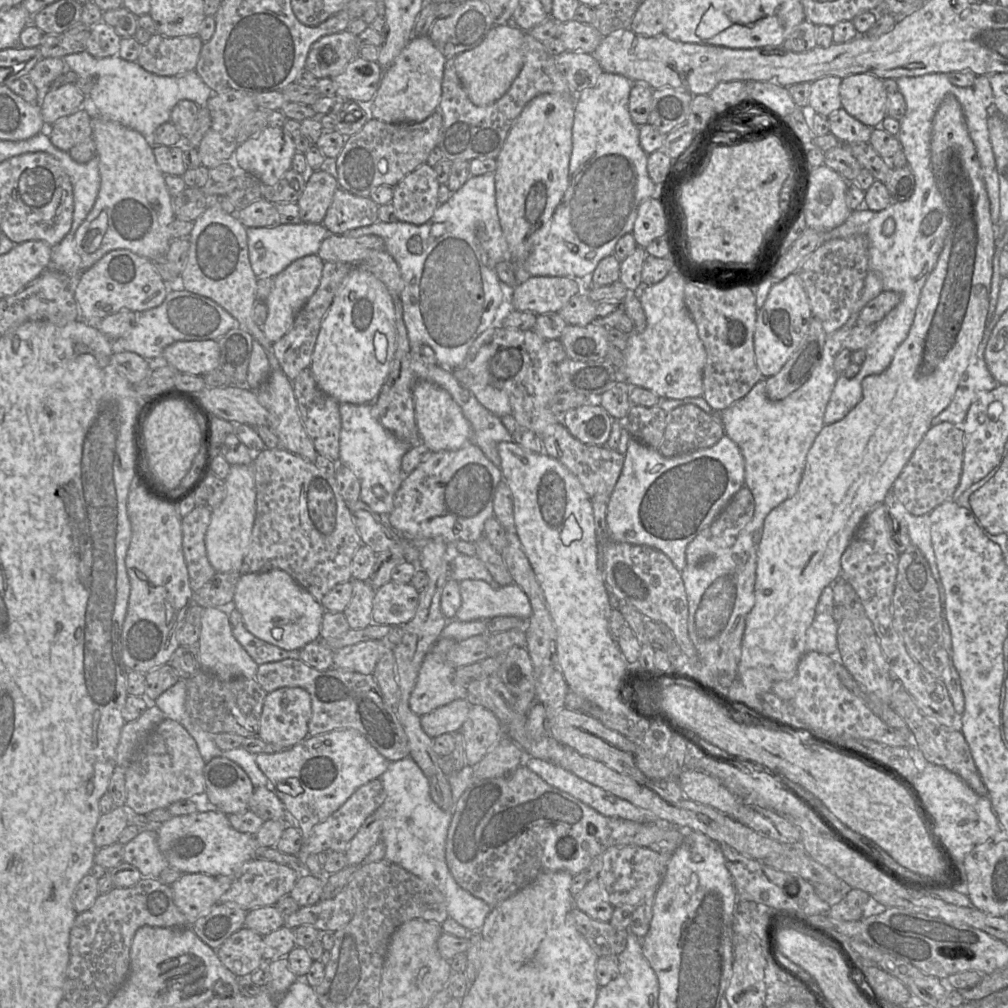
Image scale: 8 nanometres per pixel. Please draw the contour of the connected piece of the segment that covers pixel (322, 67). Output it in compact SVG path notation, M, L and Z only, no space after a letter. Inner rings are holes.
M344 30L315 41L308 53L305 70L316 78L335 77L359 54L358 35Z

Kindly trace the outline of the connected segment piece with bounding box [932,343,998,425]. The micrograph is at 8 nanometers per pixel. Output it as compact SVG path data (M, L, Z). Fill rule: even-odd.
M980 343L976 354L971 358L952 401L947 408L932 420L932 425L941 422L962 425L971 404L976 398L998 385L985 363L985 346L986 344Z

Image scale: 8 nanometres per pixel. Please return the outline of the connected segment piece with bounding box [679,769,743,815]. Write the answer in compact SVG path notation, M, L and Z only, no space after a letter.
M683 770L679 785L686 799L734 815L743 803L714 777L695 770Z

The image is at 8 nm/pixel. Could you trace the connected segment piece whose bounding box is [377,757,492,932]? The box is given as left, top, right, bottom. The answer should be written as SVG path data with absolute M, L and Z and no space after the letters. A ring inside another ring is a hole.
M410 757L390 762L379 779L386 794L383 804L377 809L382 822L380 841L386 848L384 859L434 884L445 897L448 917L471 932L480 931L492 908L460 887L446 862L446 839L453 811L442 810L432 800L426 776Z

